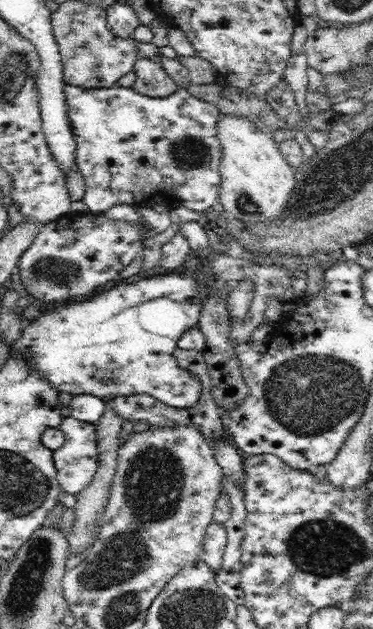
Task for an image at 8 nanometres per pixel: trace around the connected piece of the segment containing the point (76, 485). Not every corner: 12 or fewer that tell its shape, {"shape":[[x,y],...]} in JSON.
{"shape":[[63,417],[52,452],[61,490],[76,495],[98,470],[95,423]]}

